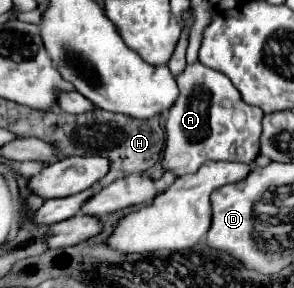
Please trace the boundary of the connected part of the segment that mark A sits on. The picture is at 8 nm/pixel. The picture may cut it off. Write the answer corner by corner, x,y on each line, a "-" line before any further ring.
200,61
186,65
184,71
176,77
180,97
176,105
172,105
168,119
166,119
166,149
162,165
166,171
180,175
196,173
204,161
238,161
238,163
252,163
258,157
258,143
262,133
262,109
252,107
240,99
238,89
224,77
224,73
216,73
216,69
208,69

